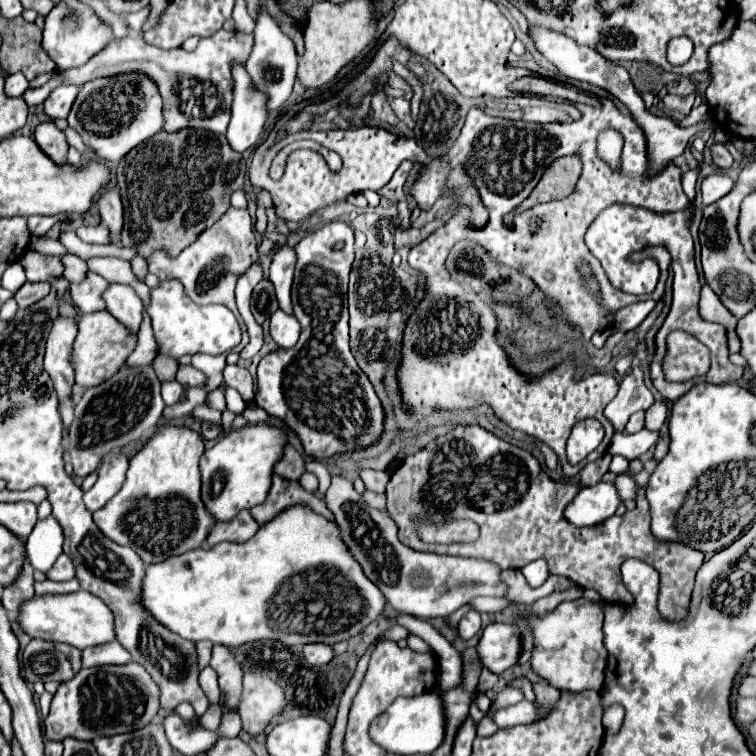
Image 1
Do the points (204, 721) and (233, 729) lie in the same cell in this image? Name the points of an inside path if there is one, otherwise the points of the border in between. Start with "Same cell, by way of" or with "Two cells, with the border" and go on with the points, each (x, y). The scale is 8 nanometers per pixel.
Two cells, with the border (218, 733), (221, 727), (221, 720), (224, 711)

